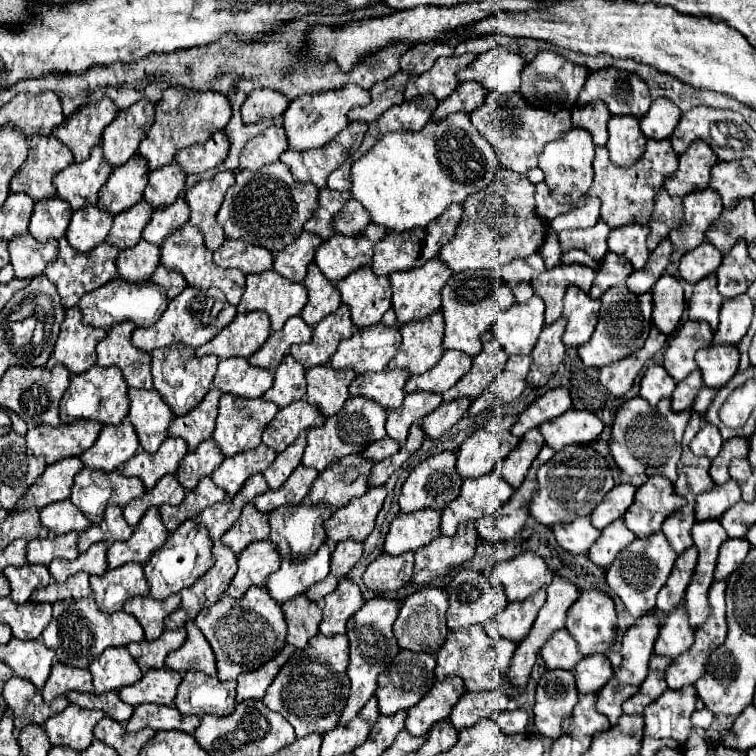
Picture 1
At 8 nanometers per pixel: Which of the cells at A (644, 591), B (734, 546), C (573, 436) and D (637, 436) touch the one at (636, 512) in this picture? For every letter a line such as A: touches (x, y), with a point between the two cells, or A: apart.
A: touches (648, 536)
B: apart
C: apart
D: touches (662, 475)

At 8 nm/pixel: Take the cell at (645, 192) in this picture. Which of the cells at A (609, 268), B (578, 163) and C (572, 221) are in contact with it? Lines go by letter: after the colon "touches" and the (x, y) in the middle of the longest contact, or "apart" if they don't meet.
A: apart
B: touches (592, 172)
C: touches (599, 202)

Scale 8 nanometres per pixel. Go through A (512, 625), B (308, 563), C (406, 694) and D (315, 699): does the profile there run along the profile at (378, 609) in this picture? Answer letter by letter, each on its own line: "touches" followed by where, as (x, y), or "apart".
A: apart
B: apart
C: touches (384, 670)
D: touches (347, 677)

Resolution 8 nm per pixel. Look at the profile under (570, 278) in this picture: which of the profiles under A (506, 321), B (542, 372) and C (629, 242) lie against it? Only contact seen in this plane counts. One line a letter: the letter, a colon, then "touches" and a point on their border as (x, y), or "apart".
A: touches (544, 306)
B: touches (553, 322)
C: apart

